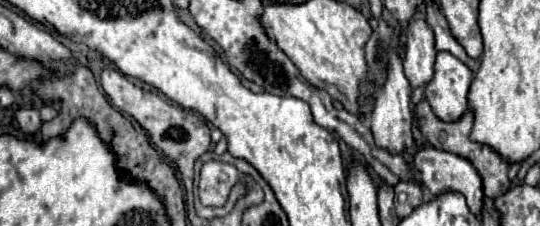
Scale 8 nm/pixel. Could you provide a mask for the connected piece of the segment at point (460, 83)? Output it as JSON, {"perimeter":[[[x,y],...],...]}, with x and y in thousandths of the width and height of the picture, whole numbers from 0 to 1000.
{"perimeter":[[[833,230],[807,239],[804,336],[789,372],[785,425],[815,531],[841,540],[867,487],[863,425],[874,336],[874,310]]]}

